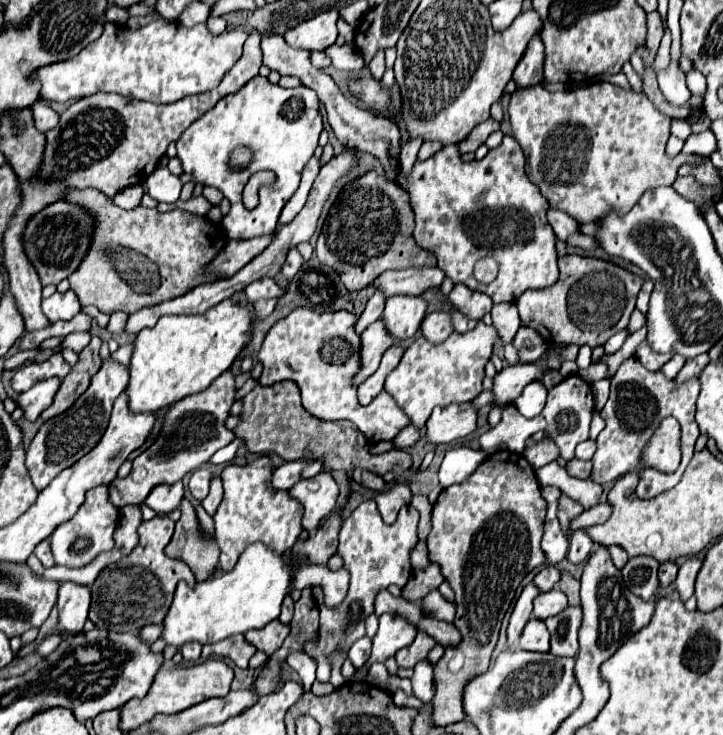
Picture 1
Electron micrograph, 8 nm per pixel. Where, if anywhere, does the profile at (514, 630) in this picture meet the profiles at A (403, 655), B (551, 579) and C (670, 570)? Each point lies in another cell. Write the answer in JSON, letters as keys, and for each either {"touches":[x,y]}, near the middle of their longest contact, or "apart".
{"A":"apart","B":{"touches":[536,587]},"C":"apart"}

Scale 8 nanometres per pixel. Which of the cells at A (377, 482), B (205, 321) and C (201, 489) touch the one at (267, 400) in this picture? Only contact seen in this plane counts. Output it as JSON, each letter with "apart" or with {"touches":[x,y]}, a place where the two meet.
{"A":{"touches":[367,470]},"B":"apart","C":"apart"}

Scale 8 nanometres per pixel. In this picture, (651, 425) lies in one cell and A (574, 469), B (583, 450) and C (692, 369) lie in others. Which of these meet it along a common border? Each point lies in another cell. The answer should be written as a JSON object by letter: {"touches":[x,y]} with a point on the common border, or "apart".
{"A":{"touches":[591,469]},"B":{"touches":[595,449]},"C":{"touches":[685,383]}}

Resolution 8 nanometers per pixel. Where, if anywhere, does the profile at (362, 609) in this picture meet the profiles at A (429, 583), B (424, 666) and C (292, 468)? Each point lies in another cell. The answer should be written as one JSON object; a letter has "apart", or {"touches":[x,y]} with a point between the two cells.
{"A":{"touches":[407,579]},"B":"apart","C":"apart"}

